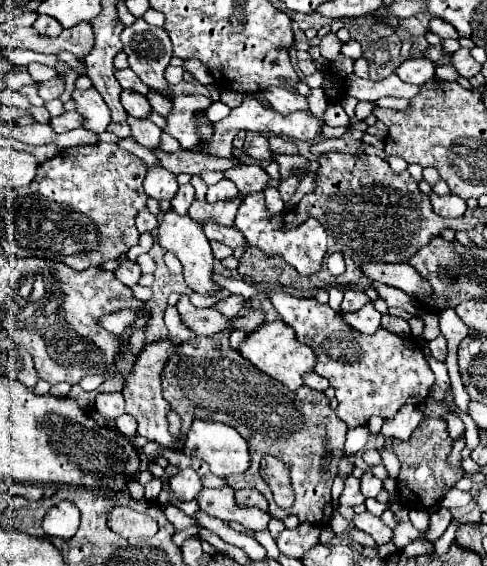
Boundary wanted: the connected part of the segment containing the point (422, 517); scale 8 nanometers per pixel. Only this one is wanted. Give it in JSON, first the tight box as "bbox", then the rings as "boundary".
{"bbox":[409,508,429,532],"boundary":[[[412,508],[409,511],[409,519],[419,531],[425,532],[429,527],[429,513],[422,508]]]}

